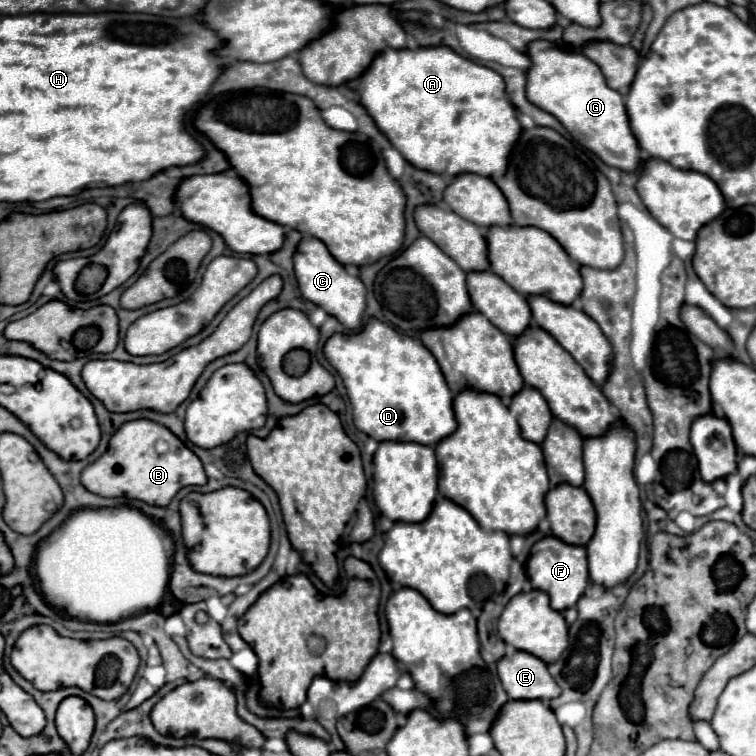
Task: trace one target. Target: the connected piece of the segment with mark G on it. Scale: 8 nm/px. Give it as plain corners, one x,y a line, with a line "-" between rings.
534,40
526,48
532,66
526,72
526,98
556,116
576,142
592,150
608,166
636,170
640,166
640,148
628,126
624,98
604,84
600,68
582,52
560,48
548,40

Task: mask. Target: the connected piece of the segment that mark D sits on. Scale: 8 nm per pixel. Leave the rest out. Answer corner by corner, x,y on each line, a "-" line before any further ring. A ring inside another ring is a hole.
370,318
360,332
330,336
324,356
344,382
356,428
370,438
430,446
454,432
452,392
432,352
420,340

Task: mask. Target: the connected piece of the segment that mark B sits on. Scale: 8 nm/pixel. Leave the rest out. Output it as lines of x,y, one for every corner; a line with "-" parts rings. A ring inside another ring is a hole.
132,420
122,424
122,428
110,438
108,450
82,472
82,486
98,496
118,498
126,496
130,500
142,500
152,506
168,506
176,492
184,486
204,486
206,474
200,458
190,452
168,428
152,420
-
164,440
168,444
166,454
158,454
154,444

